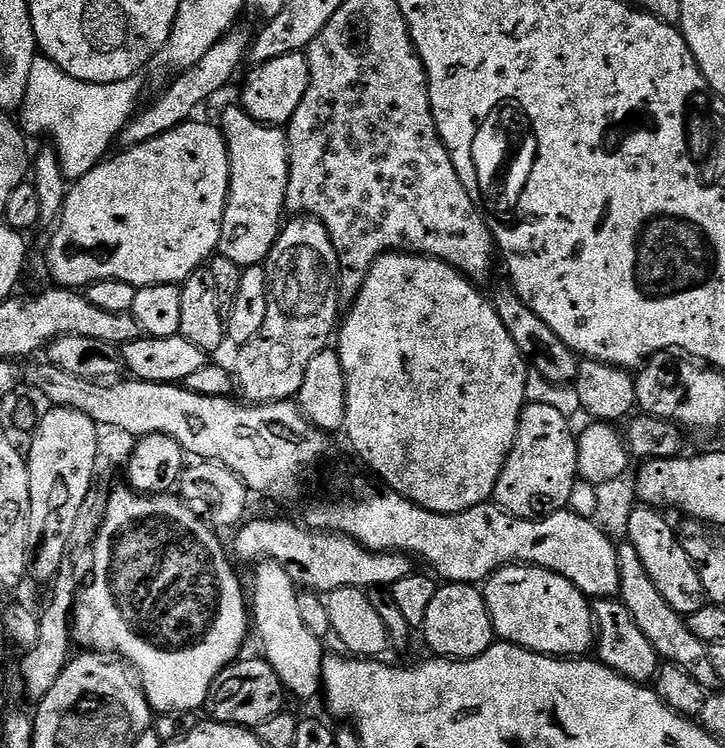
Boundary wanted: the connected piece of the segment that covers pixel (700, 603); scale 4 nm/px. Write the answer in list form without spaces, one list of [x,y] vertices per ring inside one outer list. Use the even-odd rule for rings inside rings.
[[[637,506],[630,516],[627,543],[638,550],[638,558],[642,558],[642,566],[646,566],[646,574],[650,574],[650,579],[654,581],[654,586],[658,586],[658,594],[674,606],[674,610],[681,616],[687,618],[693,616],[698,610],[702,610],[706,603],[706,597],[702,590],[702,578],[698,578],[698,570],[682,550],[677,529],[674,524],[667,520],[663,511],[649,508],[647,506]]]

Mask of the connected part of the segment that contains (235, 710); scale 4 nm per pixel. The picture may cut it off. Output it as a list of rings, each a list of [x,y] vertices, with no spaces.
[[[237,659],[235,664],[228,664],[214,678],[210,686],[206,712],[209,712],[211,719],[218,724],[233,724],[239,728],[254,730],[266,718],[274,718],[274,714],[285,711],[284,696],[286,689],[284,683],[278,678],[275,670],[268,665],[267,660]]]

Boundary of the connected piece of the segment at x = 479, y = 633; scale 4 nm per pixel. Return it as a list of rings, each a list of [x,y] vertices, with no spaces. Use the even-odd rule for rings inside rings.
[[[445,583],[437,587],[426,610],[422,635],[437,657],[449,660],[478,658],[478,654],[485,652],[497,639],[483,591],[474,584]]]

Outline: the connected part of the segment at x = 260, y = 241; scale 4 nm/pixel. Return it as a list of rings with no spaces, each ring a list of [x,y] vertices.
[[[243,106],[235,107],[226,109],[221,114],[220,120],[218,119],[218,127],[224,133],[228,143],[228,157],[230,158],[228,205],[224,211],[218,252],[219,255],[230,258],[230,262],[234,262],[239,268],[245,269],[263,265],[274,242],[280,237],[282,221],[286,216],[284,203],[290,174],[290,150],[288,149],[288,133],[283,127],[258,122]]]

